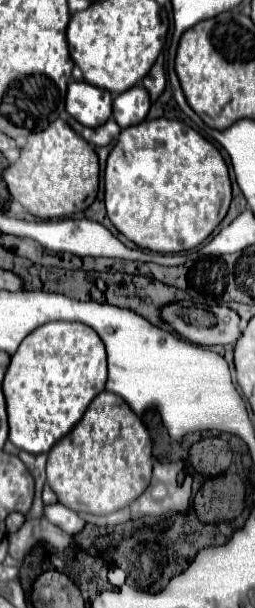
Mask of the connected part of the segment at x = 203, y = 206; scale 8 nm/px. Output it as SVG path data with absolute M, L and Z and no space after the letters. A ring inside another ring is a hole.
M157 118L153 120L146 119L141 124L137 124L137 126L129 126L129 128L121 130L115 148L111 150L111 154L107 158L107 168L105 168L105 206L107 206L107 216L113 222L113 226L125 238L135 242L139 248L161 252L161 254L177 254L177 252L193 250L203 240L207 240L211 236L211 232L221 224L221 220L225 218L225 214L229 210L229 204L231 204L231 180L229 180L227 164L225 164L223 156L219 154L219 150L209 140L205 140L201 134L197 134L191 126L187 126L187 124L183 124L177 119Z

